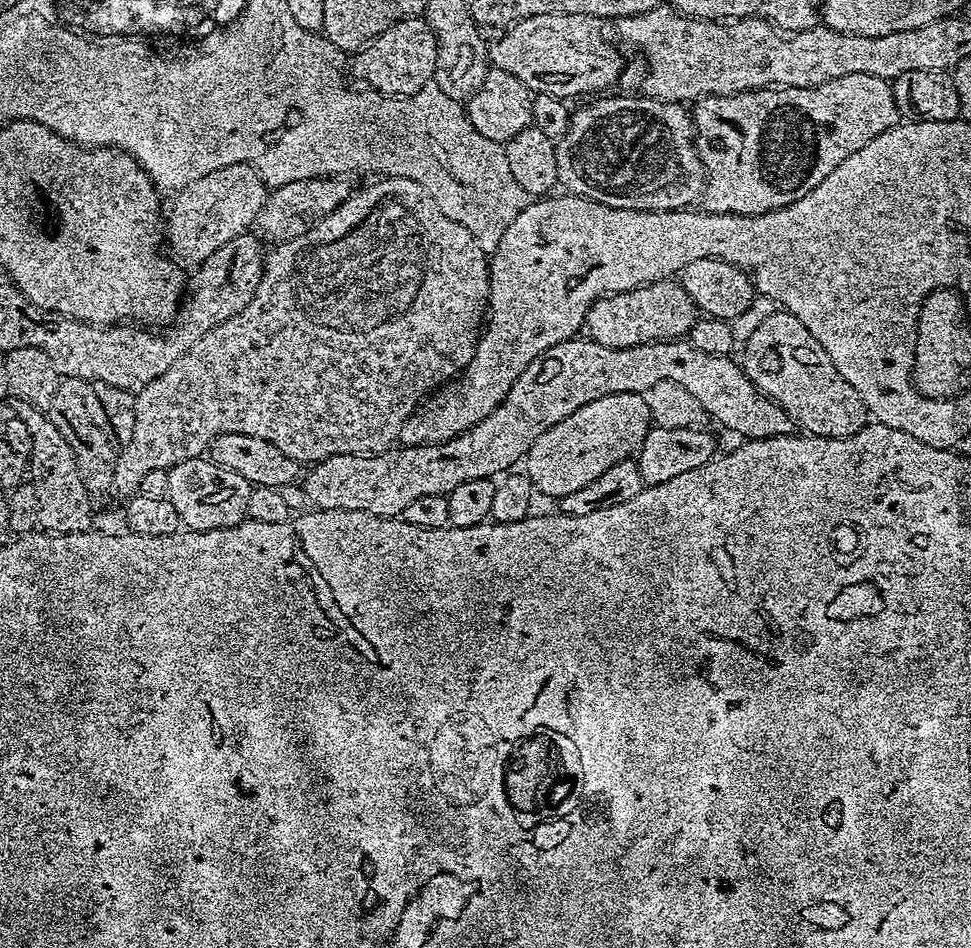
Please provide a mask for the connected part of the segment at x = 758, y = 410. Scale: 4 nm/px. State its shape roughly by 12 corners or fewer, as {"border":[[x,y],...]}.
{"border":[[691,339],[548,349],[486,419],[441,444],[338,454],[313,509],[399,517],[496,478],[577,404],[678,382],[745,441],[790,417]]}

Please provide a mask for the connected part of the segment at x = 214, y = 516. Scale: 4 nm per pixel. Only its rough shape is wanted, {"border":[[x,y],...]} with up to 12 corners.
{"border":[[210,458],[168,469],[189,532],[244,523],[253,487]]}

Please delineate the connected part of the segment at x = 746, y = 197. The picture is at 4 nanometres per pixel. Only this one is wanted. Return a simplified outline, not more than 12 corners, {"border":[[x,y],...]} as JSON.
{"border":[[891,83],[695,101],[702,204],[764,216],[902,120]]}

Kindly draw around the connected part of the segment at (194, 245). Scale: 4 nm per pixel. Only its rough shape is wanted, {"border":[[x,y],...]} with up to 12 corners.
{"border":[[251,165],[178,190],[166,240],[201,264],[249,231],[262,202]]}

